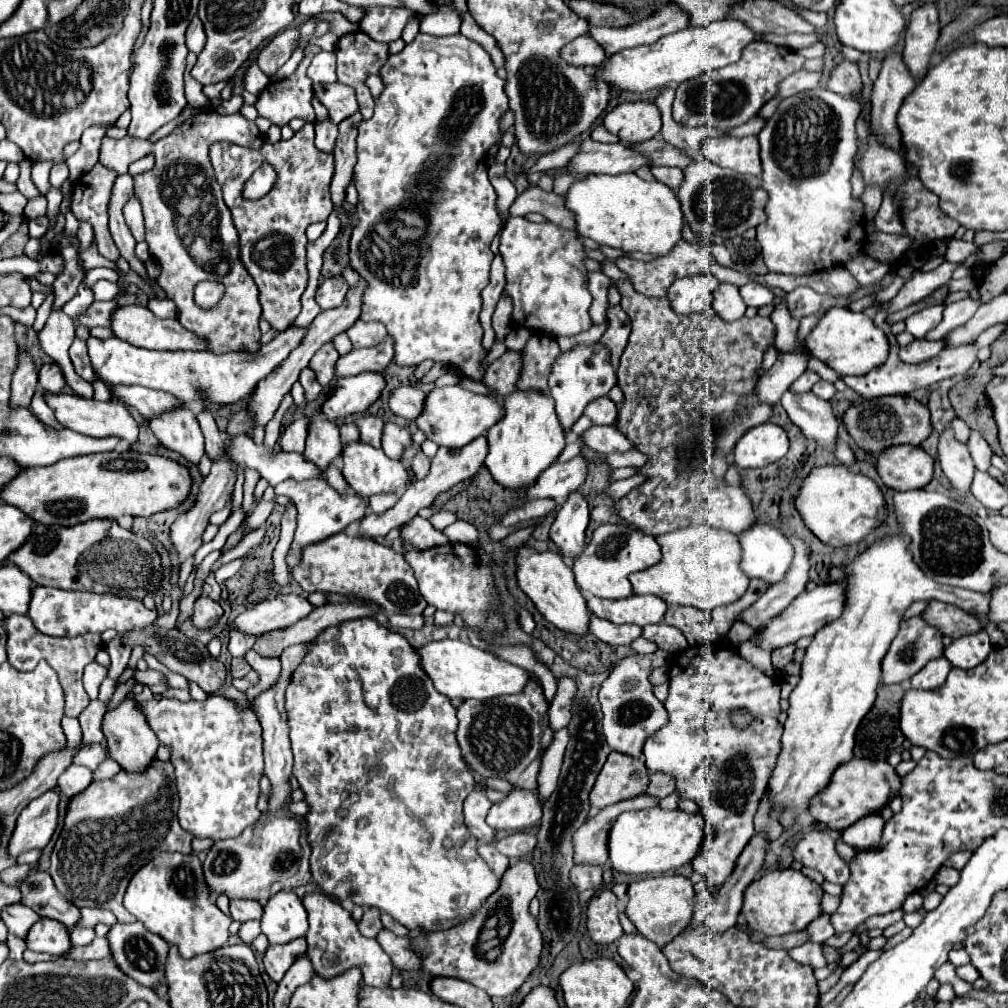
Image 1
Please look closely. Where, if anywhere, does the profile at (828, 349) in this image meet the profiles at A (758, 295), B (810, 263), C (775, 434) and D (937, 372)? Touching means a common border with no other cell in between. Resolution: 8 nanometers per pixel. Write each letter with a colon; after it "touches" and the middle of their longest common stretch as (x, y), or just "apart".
A: apart
B: apart
C: apart
D: touches (886, 358)

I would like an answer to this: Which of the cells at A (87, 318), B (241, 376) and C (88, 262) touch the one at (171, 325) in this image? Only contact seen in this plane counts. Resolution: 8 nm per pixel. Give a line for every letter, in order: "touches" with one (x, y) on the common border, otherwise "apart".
A: touches (110, 315)
B: touches (156, 349)
C: apart

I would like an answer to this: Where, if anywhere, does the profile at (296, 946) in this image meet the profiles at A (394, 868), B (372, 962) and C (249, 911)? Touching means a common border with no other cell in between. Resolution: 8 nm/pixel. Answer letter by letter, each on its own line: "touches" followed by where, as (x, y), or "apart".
A: apart
B: touches (307, 945)
C: apart

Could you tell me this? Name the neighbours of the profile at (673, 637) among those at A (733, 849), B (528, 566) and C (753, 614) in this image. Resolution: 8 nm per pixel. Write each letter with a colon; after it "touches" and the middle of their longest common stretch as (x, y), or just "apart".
A: touches (678, 650)
B: apart
C: apart

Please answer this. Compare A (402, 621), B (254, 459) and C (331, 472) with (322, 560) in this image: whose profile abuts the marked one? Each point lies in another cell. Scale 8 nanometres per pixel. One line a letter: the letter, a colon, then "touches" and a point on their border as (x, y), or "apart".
A: touches (405, 614)
B: apart
C: apart

